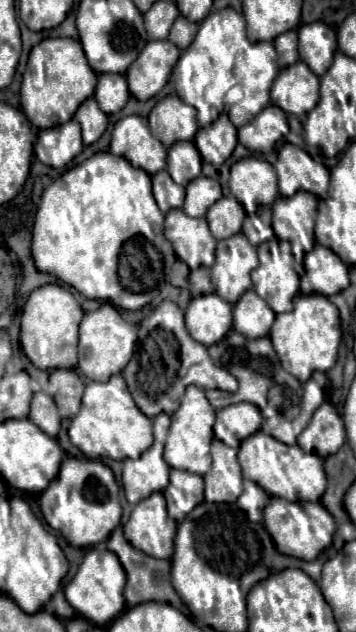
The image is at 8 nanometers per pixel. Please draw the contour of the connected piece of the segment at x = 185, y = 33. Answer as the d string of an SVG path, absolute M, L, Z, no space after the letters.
M178 17L176 21L174 21L174 25L172 25L172 31L170 31L170 41L178 47L178 49L186 49L192 41L194 41L194 37L196 37L196 31L198 31L198 25L196 23L192 23L192 21L188 21L186 17Z

